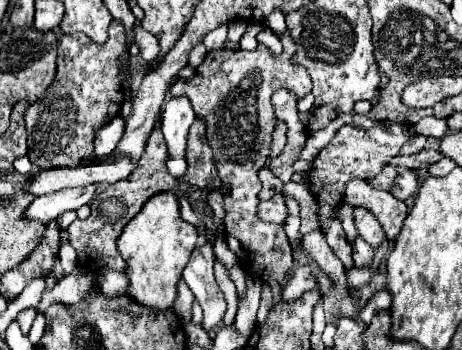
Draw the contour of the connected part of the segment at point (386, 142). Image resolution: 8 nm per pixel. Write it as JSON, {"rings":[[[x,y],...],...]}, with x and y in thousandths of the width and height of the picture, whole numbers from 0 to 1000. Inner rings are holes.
{"rings":[[[848,354],[835,366],[805,366],[784,371],[766,360],[740,360],[719,406],[693,429],[693,440],[680,451],[675,480],[662,497],[662,520],[671,549],[680,554],[688,577],[688,629],[693,657],[701,663],[710,703],[723,714],[723,726],[745,749],[745,766],[762,766],[762,697],[749,686],[749,669],[740,657],[740,634],[732,629],[732,594],[745,577],[745,537],[753,514],[805,514],[805,503],[818,503],[827,480],[861,446],[874,406],[892,394],[892,360],[883,354]]]}

